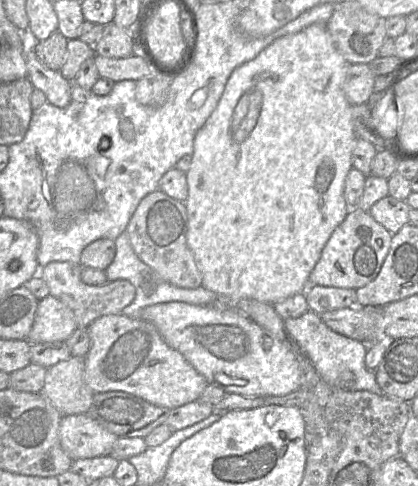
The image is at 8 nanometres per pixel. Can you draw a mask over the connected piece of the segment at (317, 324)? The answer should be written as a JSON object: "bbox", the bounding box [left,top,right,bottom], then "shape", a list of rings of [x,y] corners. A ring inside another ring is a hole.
{"bbox":[284,310,385,395],"shape":[[[308,310],[298,318],[284,320],[284,327],[288,337],[294,342],[300,353],[316,369],[321,379],[333,388],[352,389],[356,391],[369,391],[377,395],[385,395],[379,387],[375,371],[369,370],[365,365],[365,355],[369,344],[351,339],[334,332],[321,319],[321,317]],[[349,370],[355,375],[351,386],[341,386],[340,374]]]}

